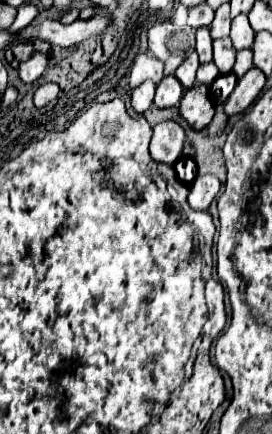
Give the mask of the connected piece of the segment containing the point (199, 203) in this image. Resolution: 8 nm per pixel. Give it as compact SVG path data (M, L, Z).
M200 175L192 181L190 185L190 195L188 195L188 203L192 209L198 211L208 211L210 203L214 201L214 197L220 191L220 181L214 175Z

